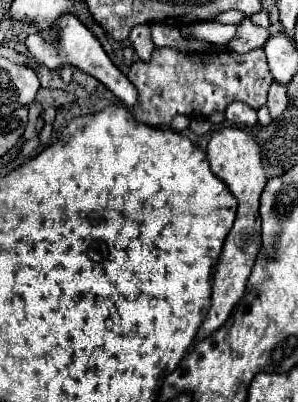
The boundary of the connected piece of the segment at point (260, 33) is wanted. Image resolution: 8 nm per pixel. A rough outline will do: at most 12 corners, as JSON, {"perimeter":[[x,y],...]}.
{"perimeter":[[249,18],[237,26],[227,46],[237,52],[263,48],[269,30]]}

